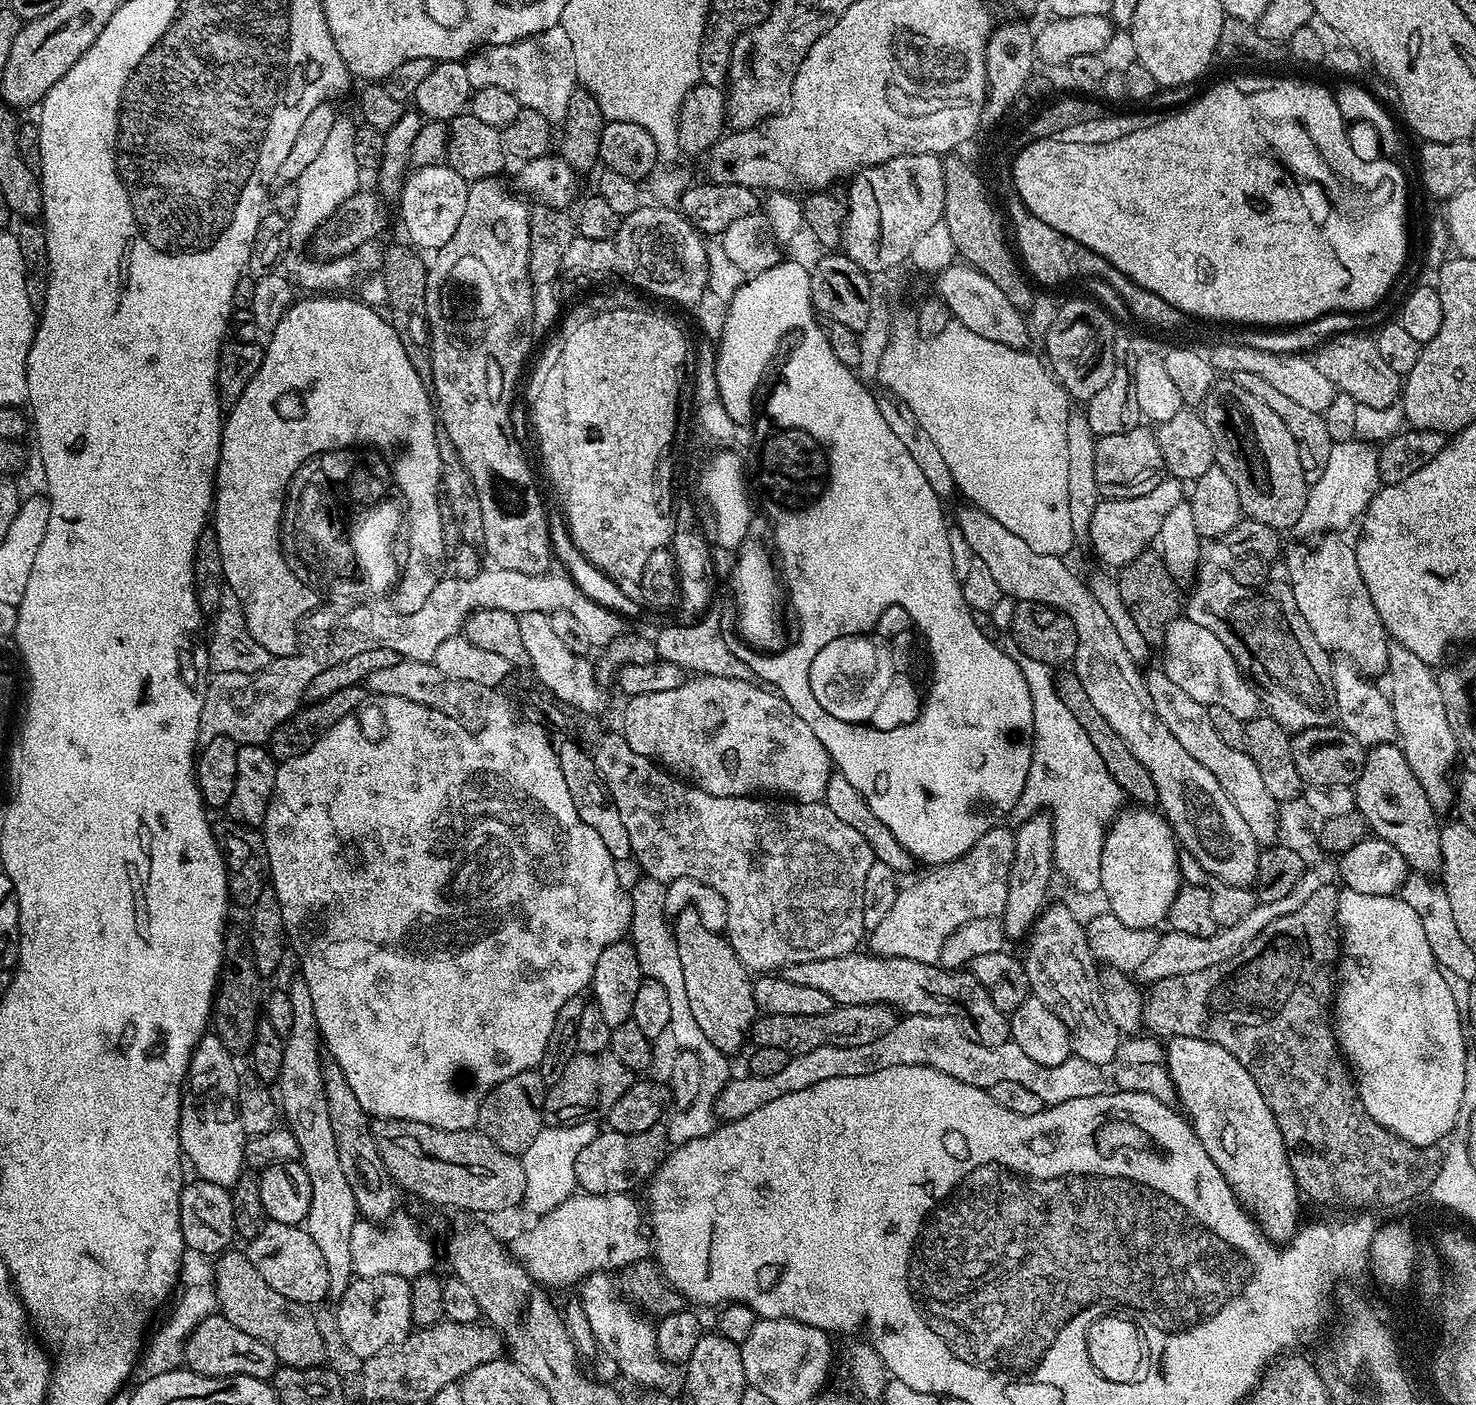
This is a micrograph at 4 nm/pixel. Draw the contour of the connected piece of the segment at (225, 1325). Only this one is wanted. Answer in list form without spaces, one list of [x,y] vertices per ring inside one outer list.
[[[219,1314],[206,1318],[206,1322],[198,1322],[196,1329],[190,1333],[184,1347],[184,1364],[187,1371],[197,1372],[203,1376],[249,1376],[267,1381],[271,1381],[272,1375],[276,1373],[278,1367],[274,1350],[270,1350],[270,1346],[266,1346],[266,1342],[262,1342],[258,1338],[250,1338],[250,1334],[246,1334],[246,1330],[238,1330],[238,1326],[234,1326],[234,1322],[230,1322]]]

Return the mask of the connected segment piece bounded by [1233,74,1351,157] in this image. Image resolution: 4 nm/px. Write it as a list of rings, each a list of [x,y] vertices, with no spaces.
[[[1240,74],[1235,76],[1233,83],[1250,101],[1253,112],[1259,119],[1269,123],[1298,125],[1308,134],[1311,143],[1319,152],[1328,152],[1328,155],[1335,157],[1351,153],[1340,109],[1331,89],[1328,90],[1316,82],[1286,76]]]

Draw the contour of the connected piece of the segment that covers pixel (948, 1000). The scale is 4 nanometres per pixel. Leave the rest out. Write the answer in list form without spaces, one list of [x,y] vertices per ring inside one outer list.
[[[857,950],[838,958],[798,962],[783,969],[782,974],[790,982],[798,982],[798,986],[810,986],[813,990],[823,990],[830,994],[832,1003],[836,1006],[887,1004],[888,1007],[895,1008],[897,1013],[910,1016],[949,1016],[956,1020],[966,1038],[982,1046],[997,1048],[1010,1040],[1009,1017],[998,1010],[998,1006],[994,1006],[988,991],[968,970],[953,970],[918,962],[914,958],[890,958]]]

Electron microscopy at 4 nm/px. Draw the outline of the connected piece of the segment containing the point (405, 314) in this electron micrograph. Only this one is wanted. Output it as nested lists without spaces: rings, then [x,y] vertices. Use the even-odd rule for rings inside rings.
[[[394,244],[387,248],[382,260],[380,275],[385,282],[387,300],[386,312],[391,325],[402,341],[402,348],[417,371],[422,384],[432,383],[431,343],[428,334],[428,320],[425,314],[427,263],[411,247]],[[409,248],[409,249],[408,249]],[[389,312],[389,313],[388,313]]]

